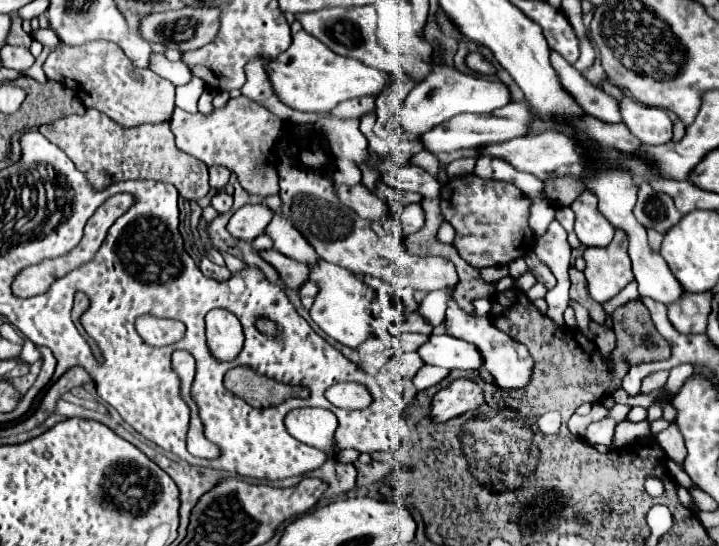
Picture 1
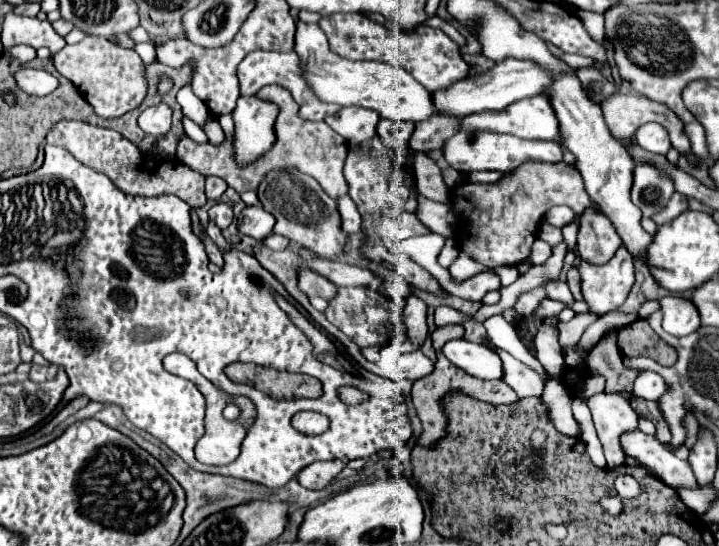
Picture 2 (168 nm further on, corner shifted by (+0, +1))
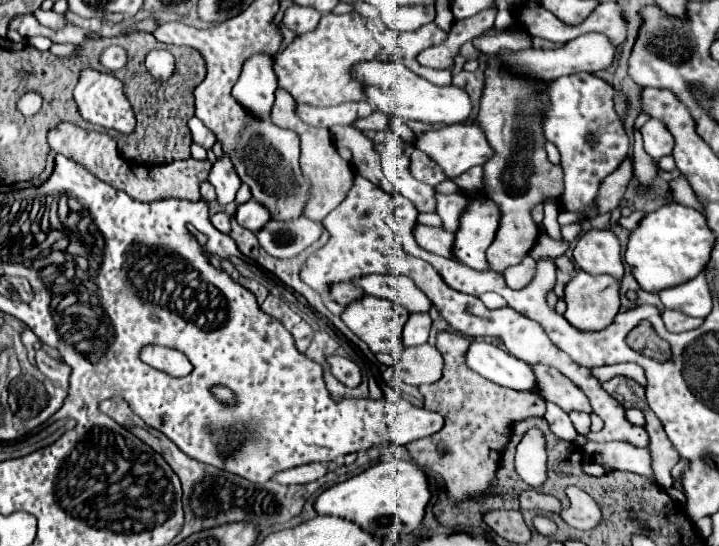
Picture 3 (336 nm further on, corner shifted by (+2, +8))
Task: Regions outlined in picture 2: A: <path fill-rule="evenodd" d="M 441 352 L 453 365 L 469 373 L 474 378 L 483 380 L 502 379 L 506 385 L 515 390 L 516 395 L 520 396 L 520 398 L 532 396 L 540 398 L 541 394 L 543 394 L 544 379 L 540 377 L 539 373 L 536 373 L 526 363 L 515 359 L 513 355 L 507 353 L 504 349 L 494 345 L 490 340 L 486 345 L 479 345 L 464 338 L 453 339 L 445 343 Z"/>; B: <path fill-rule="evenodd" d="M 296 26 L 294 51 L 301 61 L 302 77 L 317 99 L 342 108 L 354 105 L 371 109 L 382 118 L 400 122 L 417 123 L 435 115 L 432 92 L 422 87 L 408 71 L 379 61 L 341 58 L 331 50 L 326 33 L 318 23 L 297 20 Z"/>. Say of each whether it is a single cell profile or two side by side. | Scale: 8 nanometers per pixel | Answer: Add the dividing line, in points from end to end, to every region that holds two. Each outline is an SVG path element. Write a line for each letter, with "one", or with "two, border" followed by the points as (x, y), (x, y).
A: two, border (485, 346), (490, 348), (500, 359), (503, 369), (502, 378)
B: one

